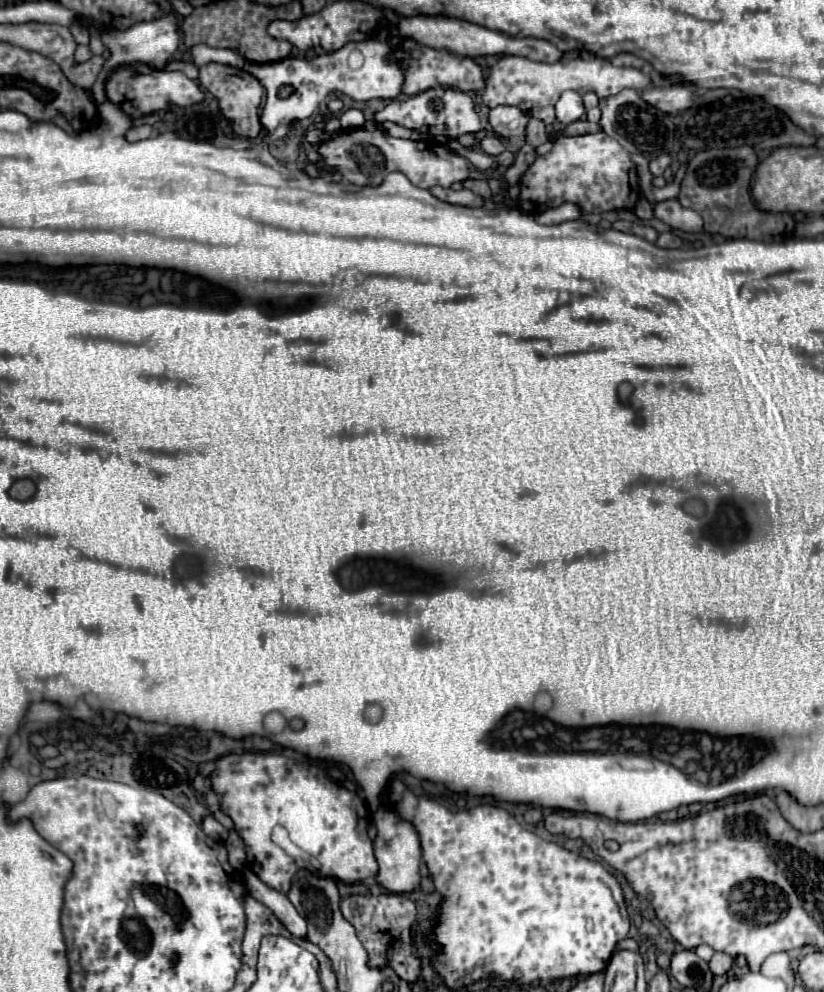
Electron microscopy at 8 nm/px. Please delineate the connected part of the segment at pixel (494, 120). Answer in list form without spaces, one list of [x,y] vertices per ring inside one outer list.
[[[497,106],[489,110],[489,124],[491,128],[505,138],[523,136],[527,126],[527,116],[515,106]]]

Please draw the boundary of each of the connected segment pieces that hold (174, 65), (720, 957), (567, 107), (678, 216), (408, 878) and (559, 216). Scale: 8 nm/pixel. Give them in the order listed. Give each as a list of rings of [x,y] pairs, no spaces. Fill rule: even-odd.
[[[169,62],[169,64],[165,66],[165,70],[169,70],[169,72],[179,70],[179,72],[183,72],[187,78],[191,78],[191,80],[197,80],[197,72],[199,72],[193,62]]]
[[[715,954],[713,958],[711,958],[711,962],[709,962],[709,970],[713,972],[713,974],[727,974],[729,970],[731,970],[731,966],[733,966],[733,958],[731,956],[727,956],[727,954]]]
[[[563,92],[559,102],[555,104],[555,114],[561,124],[571,124],[571,122],[577,122],[579,118],[583,118],[585,108],[583,108],[581,96],[575,92]]]
[[[665,200],[655,206],[653,210],[655,218],[663,220],[665,224],[685,230],[685,232],[701,232],[703,230],[703,220],[697,212],[683,208],[677,200]]]
[[[381,808],[375,814],[375,826],[377,826],[377,836],[373,840],[373,850],[379,864],[379,872],[375,880],[385,890],[395,894],[415,890],[419,884],[419,862],[421,862],[421,846],[419,846],[419,836],[415,828],[409,822],[403,822],[395,812],[385,808]]]
[[[569,202],[559,206],[559,208],[551,208],[539,216],[535,216],[535,220],[539,224],[561,224],[561,222],[567,222],[567,220],[577,220],[581,216],[581,210],[577,206],[571,206]]]

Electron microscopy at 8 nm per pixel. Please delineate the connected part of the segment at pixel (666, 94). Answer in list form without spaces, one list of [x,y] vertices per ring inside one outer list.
[[[675,84],[669,88],[651,86],[643,90],[643,100],[667,114],[681,114],[689,110],[693,104],[693,96],[695,96],[693,90],[687,88],[685,84]]]

